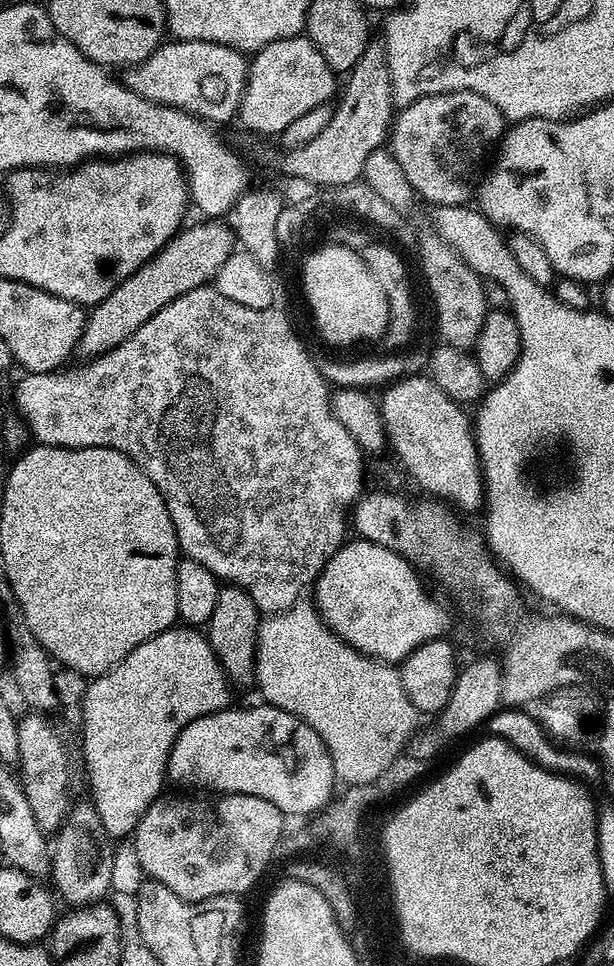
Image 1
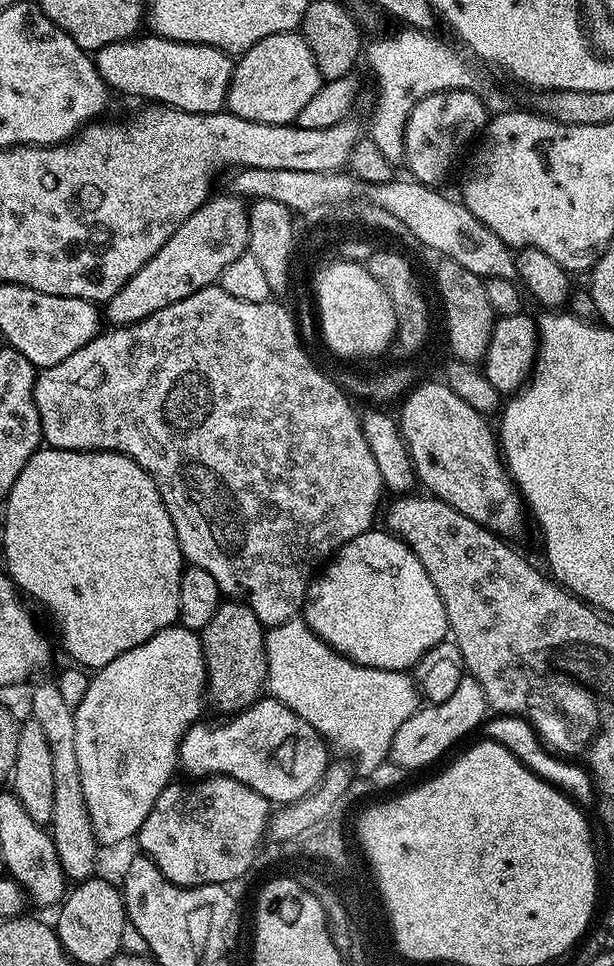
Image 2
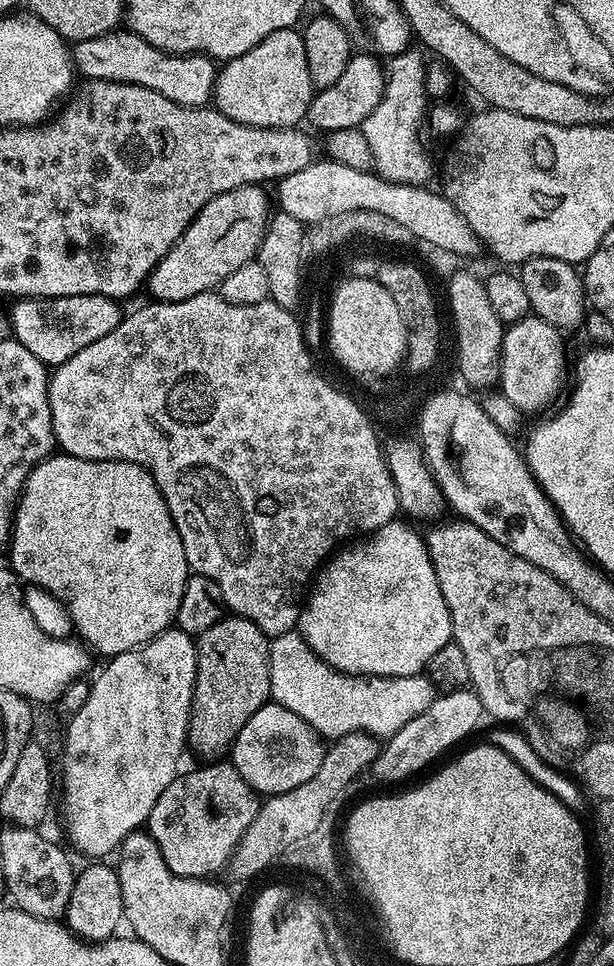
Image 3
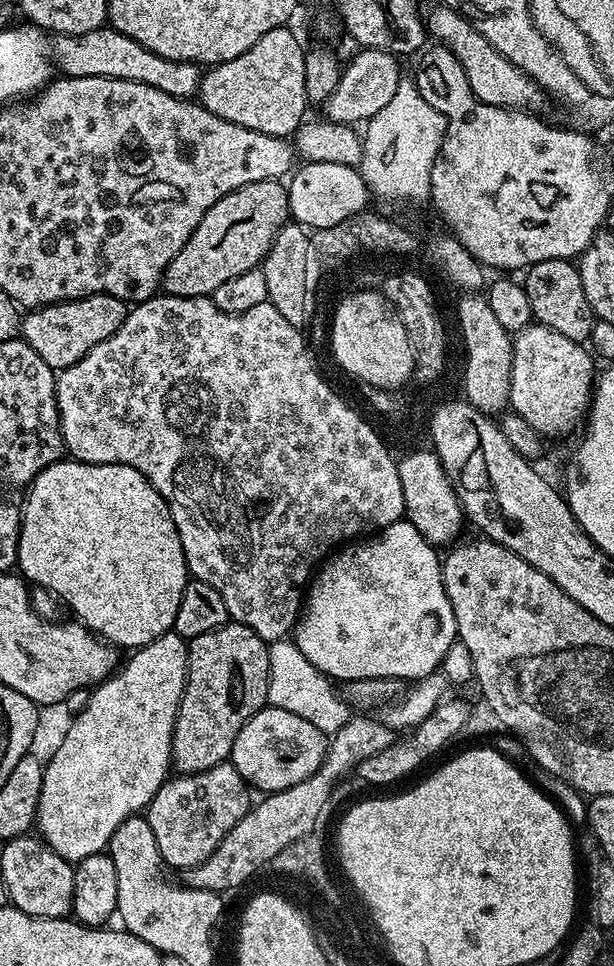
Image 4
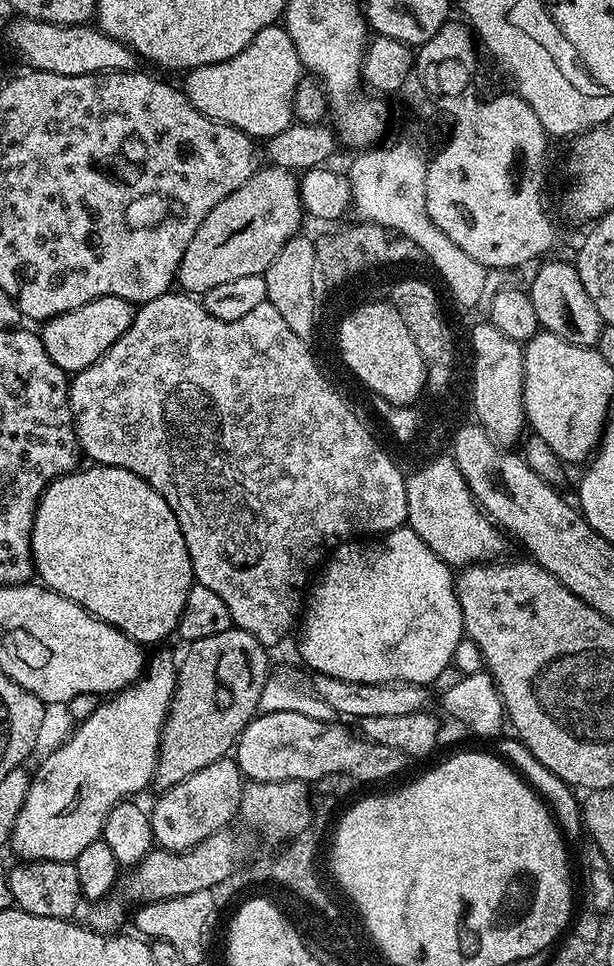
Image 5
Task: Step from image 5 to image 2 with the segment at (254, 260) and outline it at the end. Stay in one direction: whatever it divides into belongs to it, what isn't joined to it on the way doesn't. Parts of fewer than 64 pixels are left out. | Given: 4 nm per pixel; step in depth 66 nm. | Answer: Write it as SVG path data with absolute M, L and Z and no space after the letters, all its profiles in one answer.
M227 194L220 198L209 198L206 203L194 210L178 230L158 250L114 298L106 302L106 320L112 326L136 324L142 318L170 306L174 302L182 302L182 298L190 298L203 288L213 287L219 281L222 270L234 262L243 252L248 250L248 204L235 194Z

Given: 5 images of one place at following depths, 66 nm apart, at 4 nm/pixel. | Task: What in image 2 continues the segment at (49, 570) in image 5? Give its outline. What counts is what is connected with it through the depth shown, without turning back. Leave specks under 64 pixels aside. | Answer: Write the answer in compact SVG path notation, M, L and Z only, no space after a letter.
M41 446L39 450L22 466L22 474L14 482L14 486L6 493L4 504L4 564L8 577L29 601L37 600L52 615L56 628L60 631L60 640L64 648L73 656L75 663L85 670L95 670L106 666L106 662L114 662L118 654L126 654L126 650L134 650L134 646L142 646L154 634L163 628L173 627L178 620L178 586L182 582L182 574L186 561L178 534L174 530L174 522L162 502L162 494L156 483L138 466L138 462L124 456L121 452L71 452L65 448Z

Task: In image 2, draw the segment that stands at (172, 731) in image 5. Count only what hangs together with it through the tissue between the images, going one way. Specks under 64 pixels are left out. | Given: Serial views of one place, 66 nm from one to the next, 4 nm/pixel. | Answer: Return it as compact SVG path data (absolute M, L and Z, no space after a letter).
M225 599L210 626L199 633L208 675L207 699L220 712L235 714L256 703L265 695L268 683L268 655L264 649L265 625L239 600Z

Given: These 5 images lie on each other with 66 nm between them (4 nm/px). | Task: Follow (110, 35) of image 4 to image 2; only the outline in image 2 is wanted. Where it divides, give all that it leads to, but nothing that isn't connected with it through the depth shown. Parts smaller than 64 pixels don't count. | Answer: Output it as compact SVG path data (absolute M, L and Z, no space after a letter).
M155 34L144 35L107 44L94 53L98 74L113 93L141 96L144 102L155 102L190 114L210 114L227 105L234 67L229 53L205 44L187 44Z

